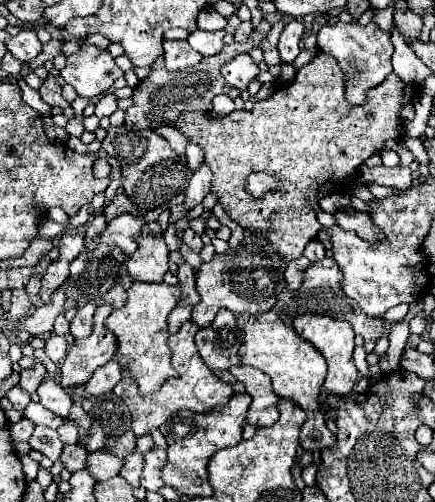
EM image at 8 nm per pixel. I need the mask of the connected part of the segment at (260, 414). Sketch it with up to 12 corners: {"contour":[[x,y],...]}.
{"contour":[[230,366],[228,372],[252,396],[248,424],[272,426],[278,396],[258,368]]}

